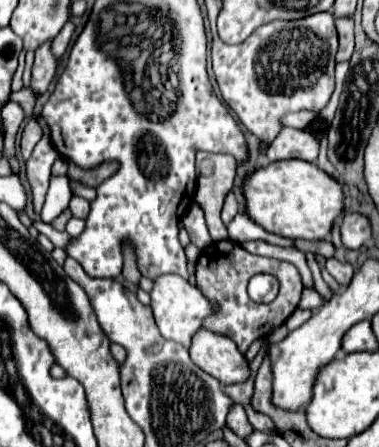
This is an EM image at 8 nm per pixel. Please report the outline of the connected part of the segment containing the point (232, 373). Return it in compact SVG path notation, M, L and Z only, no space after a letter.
M200 329L190 345L192 361L222 385L244 383L250 379L248 359L238 351L232 339Z

